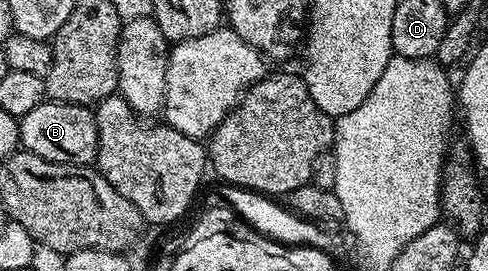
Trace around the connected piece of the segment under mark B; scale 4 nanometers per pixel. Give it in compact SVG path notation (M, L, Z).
M46 99L44 104L35 106L31 114L20 117L19 123L21 125L20 147L39 158L47 158L47 162L89 166L97 159L97 118L92 107L84 104L58 104L56 100Z

